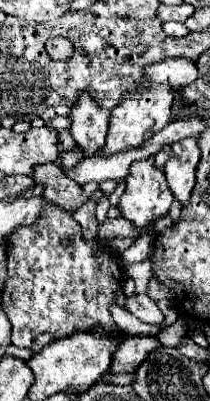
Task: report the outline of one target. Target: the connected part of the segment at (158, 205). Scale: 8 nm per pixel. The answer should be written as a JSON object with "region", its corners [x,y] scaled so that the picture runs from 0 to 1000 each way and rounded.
{"region":[[[686,394],[686,399],[629,404],[619,434],[600,439],[600,474],[590,474],[581,494],[571,494],[571,524],[581,524],[590,544],[629,549],[657,569],[686,569],[733,544],[781,539],[810,524],[819,499],[829,494],[810,484],[790,434],[781,434],[781,424],[733,414],[733,394]]]}

